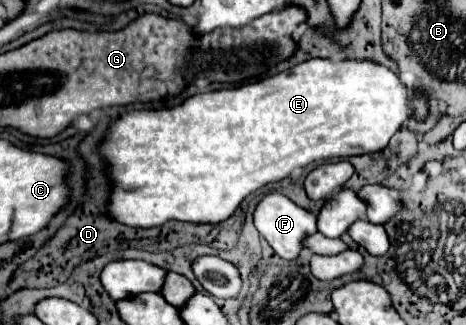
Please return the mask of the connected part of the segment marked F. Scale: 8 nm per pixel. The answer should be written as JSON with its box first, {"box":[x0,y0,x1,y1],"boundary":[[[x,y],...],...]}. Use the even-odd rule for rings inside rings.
{"box":[253,192,317,260],"boundary":[[[269,192],[261,198],[261,202],[257,204],[257,208],[253,212],[253,222],[255,222],[255,228],[259,230],[259,234],[269,242],[269,246],[285,260],[295,260],[303,252],[301,240],[305,236],[317,232],[315,214],[297,206],[295,202],[291,202],[281,192]]]}

